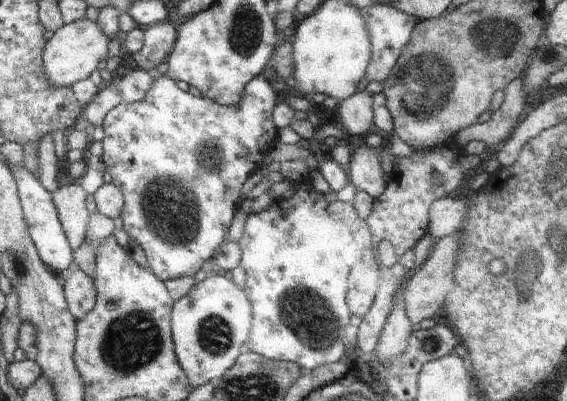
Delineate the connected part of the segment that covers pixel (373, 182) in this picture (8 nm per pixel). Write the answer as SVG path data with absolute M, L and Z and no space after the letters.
M362 143L351 157L347 167L351 182L372 198L379 199L387 189L380 149Z

